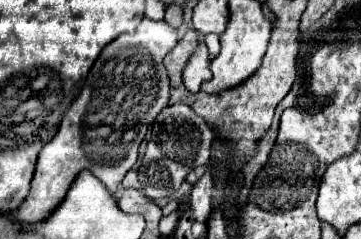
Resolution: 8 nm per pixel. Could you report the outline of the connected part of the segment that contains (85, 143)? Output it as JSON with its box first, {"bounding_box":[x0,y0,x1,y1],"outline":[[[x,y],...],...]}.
{"bounding_box":[16,19,178,221],"outline":[[[142,19],[136,33],[122,33],[120,37],[116,37],[112,43],[108,43],[102,49],[100,57],[96,59],[96,63],[92,65],[92,69],[84,81],[82,91],[78,93],[74,103],[64,113],[64,119],[62,119],[56,135],[52,137],[50,143],[44,145],[44,149],[38,155],[32,187],[30,187],[26,201],[18,207],[18,215],[16,215],[18,219],[42,221],[46,215],[50,215],[50,211],[54,207],[58,207],[58,203],[64,199],[70,183],[82,169],[92,171],[98,179],[102,179],[102,183],[106,183],[106,187],[110,191],[118,189],[124,175],[132,169],[132,165],[138,159],[138,147],[140,147],[142,139],[146,137],[150,123],[158,117],[158,113],[162,109],[168,107],[170,79],[168,79],[166,67],[162,63],[164,63],[166,53],[176,43],[178,43],[178,29],[168,25],[164,19],[162,21]]]}

